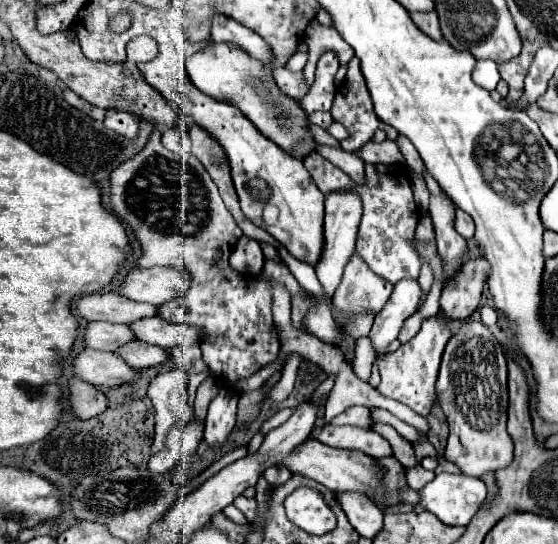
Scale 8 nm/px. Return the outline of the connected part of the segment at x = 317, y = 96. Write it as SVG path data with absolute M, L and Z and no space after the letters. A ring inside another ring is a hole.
M325 52L317 62L315 81L301 100L301 106L311 114L315 110L329 110L335 98L335 74L340 67L337 58L331 58L331 52Z

